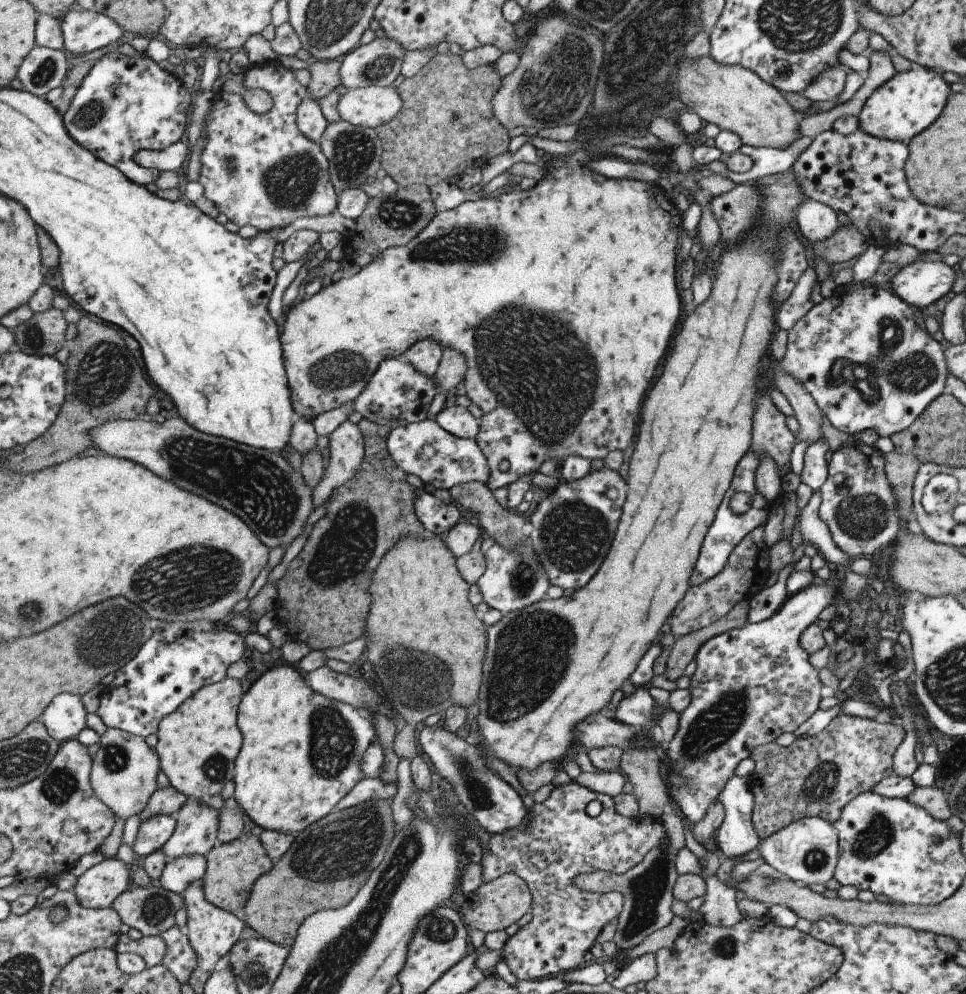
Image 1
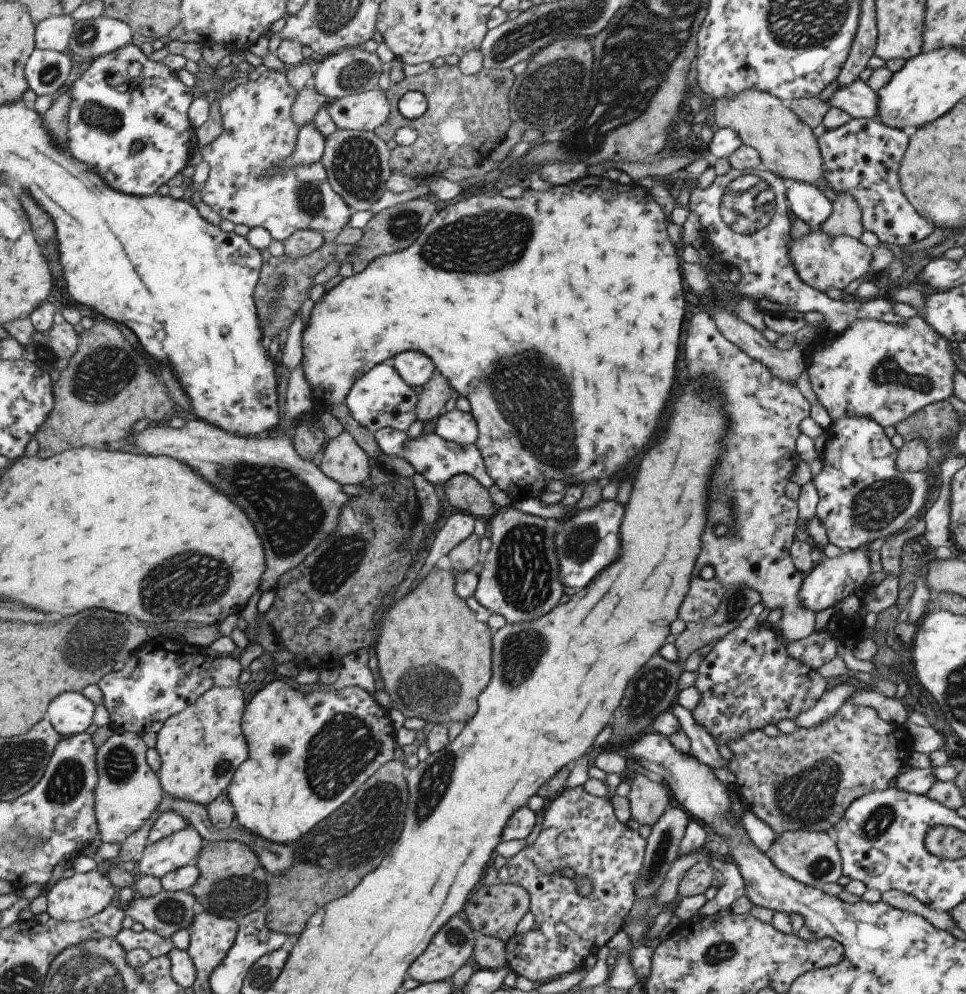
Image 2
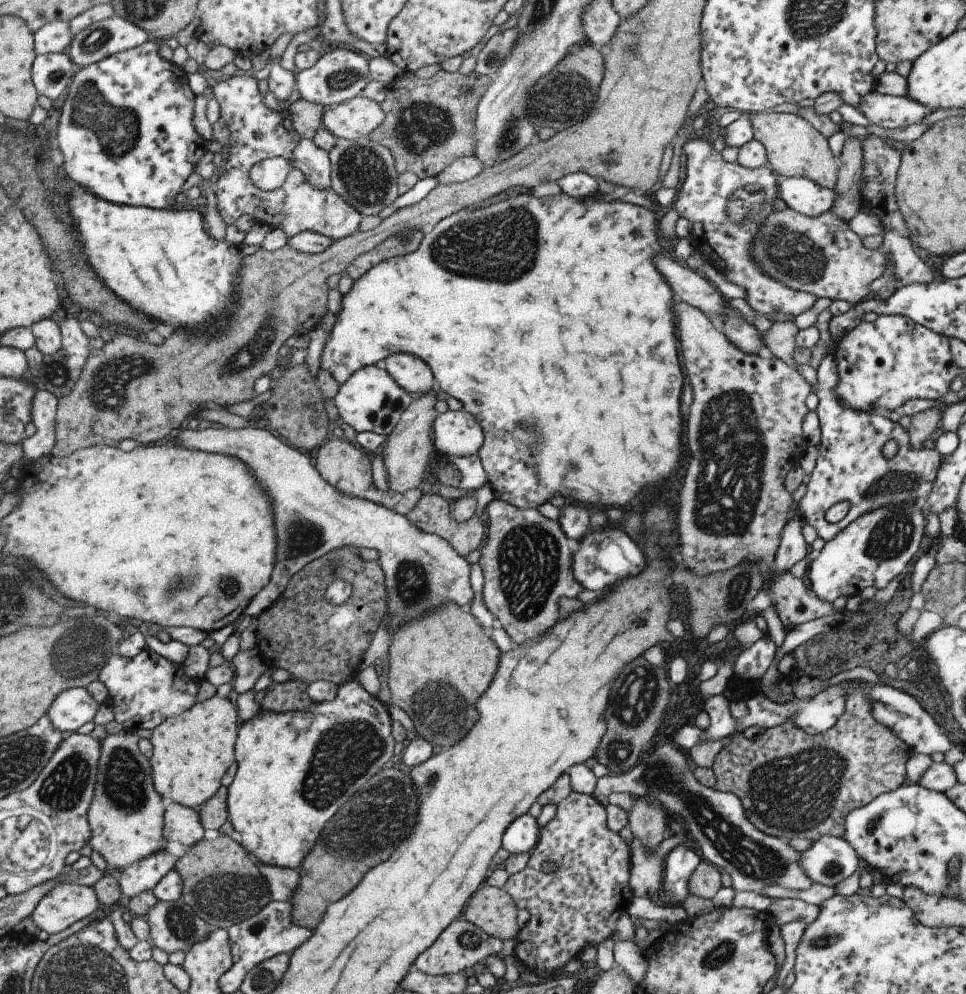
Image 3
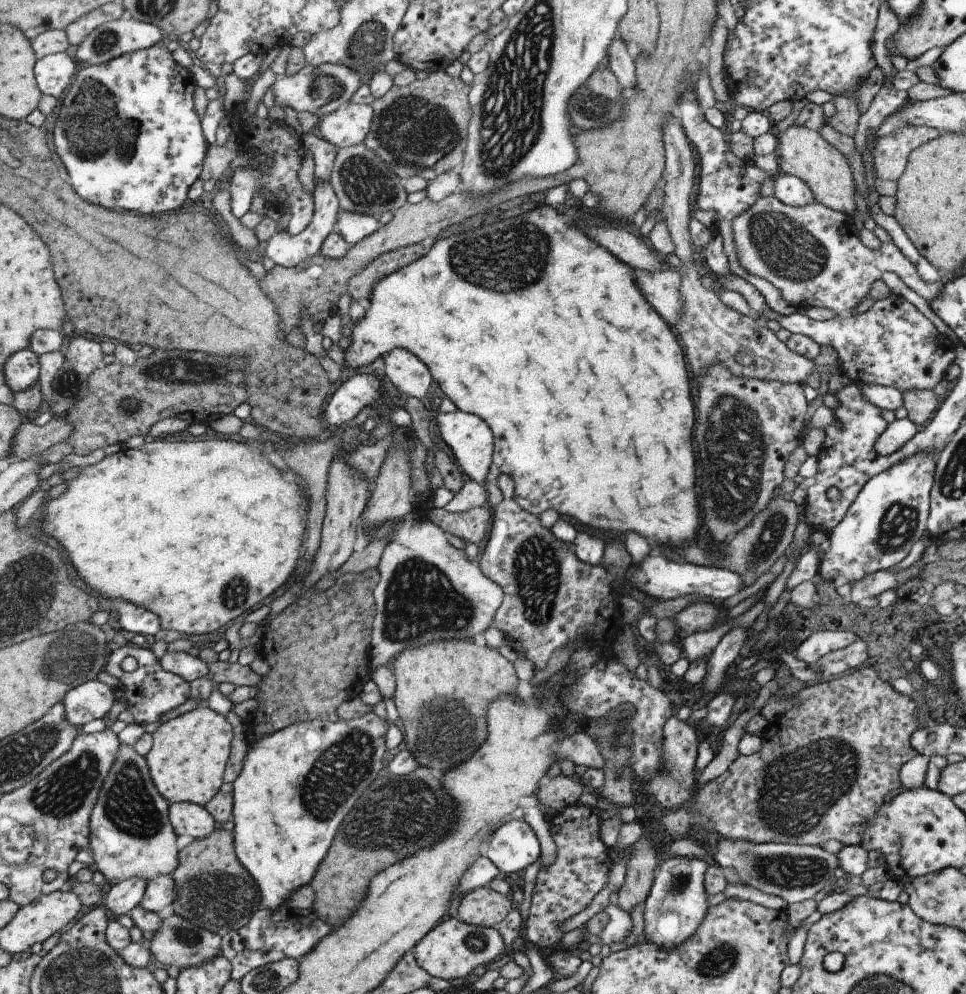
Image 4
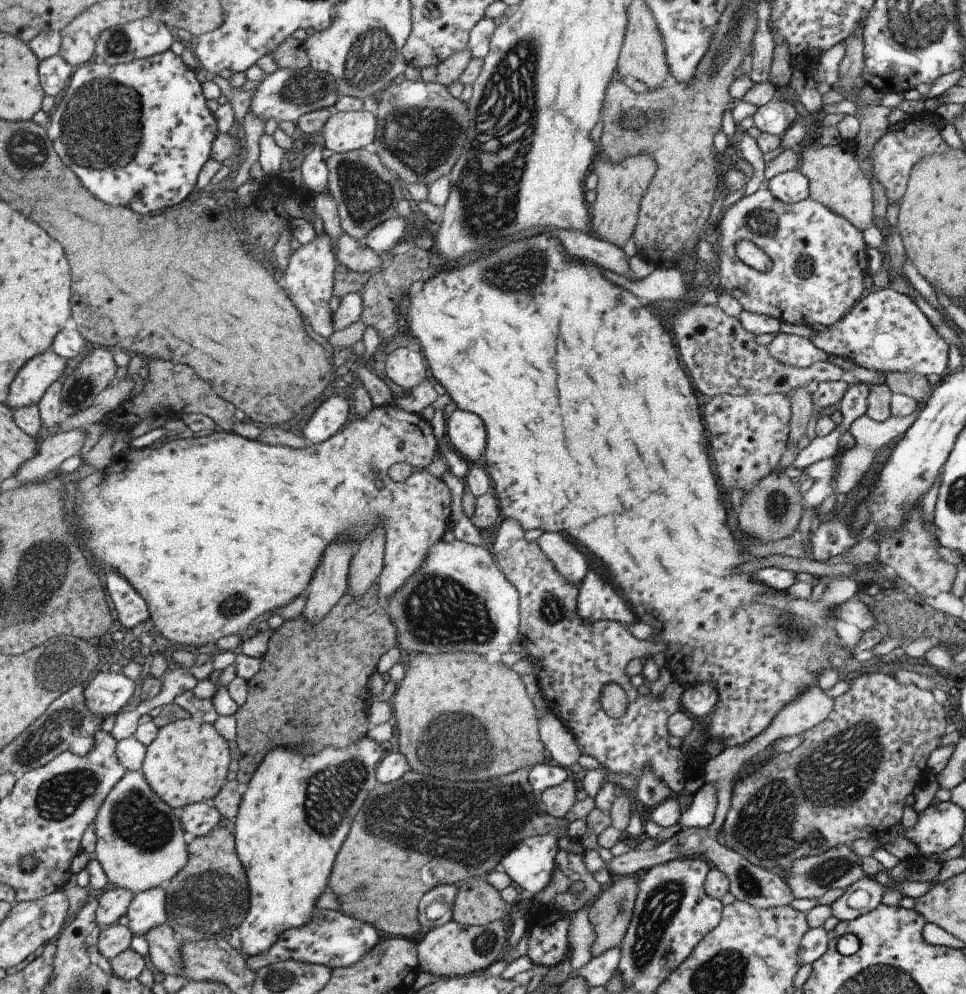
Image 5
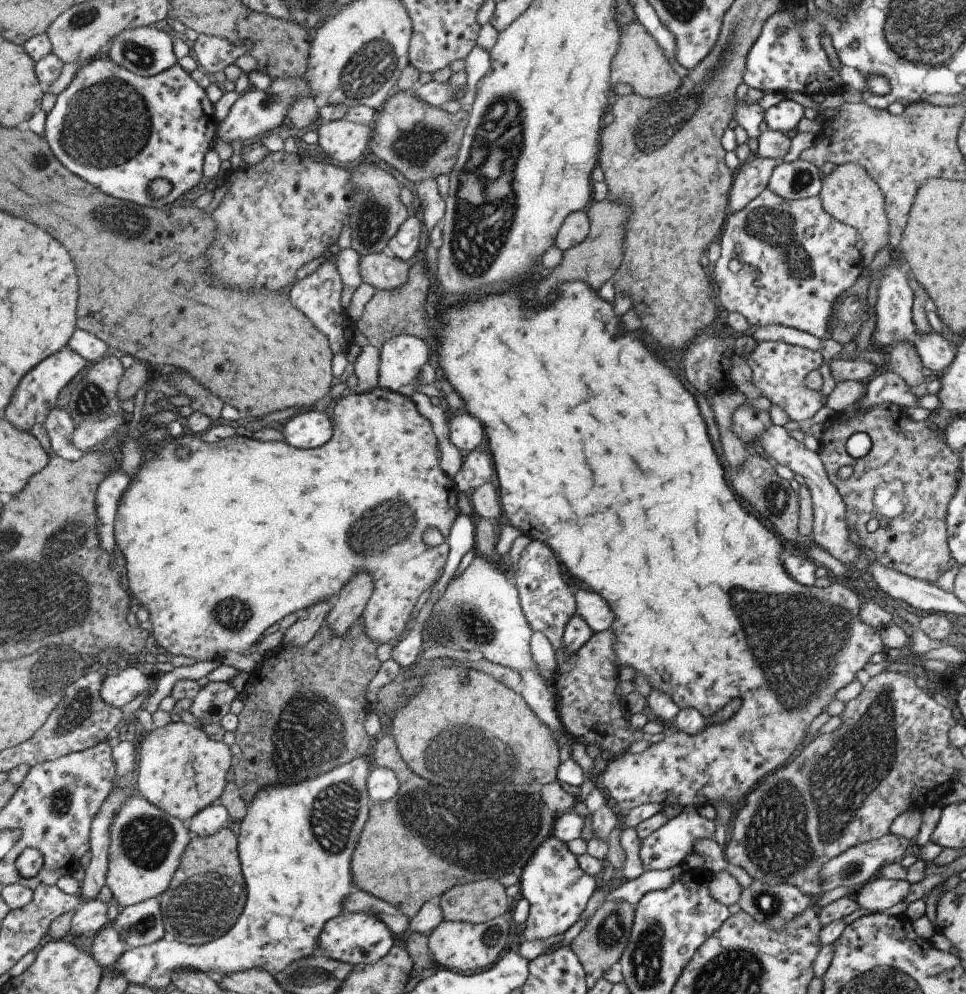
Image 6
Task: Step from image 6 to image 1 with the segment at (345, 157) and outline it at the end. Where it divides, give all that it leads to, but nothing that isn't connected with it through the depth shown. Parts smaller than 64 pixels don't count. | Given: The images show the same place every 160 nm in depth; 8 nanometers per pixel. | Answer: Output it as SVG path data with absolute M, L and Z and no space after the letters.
M371 85L349 89L339 97L337 106L345 122L374 129L389 122L400 111L402 100L396 88Z

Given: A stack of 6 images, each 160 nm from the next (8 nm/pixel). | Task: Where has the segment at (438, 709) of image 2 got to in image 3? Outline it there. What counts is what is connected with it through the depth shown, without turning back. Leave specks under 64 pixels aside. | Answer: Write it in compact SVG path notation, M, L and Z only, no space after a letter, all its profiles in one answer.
M451 601L437 605L436 609L430 610L430 613L425 613L422 617L415 617L399 625L394 633L390 634L390 640L391 644L384 657L387 661L386 682L390 692L387 706L401 708L413 721L417 735L428 740L433 746L451 746L461 736L465 736L475 724L475 700L489 686L501 652L476 618L469 613L469 608L459 608Z

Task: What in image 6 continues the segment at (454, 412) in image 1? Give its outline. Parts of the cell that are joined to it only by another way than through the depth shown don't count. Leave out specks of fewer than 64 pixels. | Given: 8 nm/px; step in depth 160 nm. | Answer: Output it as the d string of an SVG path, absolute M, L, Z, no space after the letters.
M457 414L448 422L448 439L453 448L471 452L483 440L483 428L471 414Z

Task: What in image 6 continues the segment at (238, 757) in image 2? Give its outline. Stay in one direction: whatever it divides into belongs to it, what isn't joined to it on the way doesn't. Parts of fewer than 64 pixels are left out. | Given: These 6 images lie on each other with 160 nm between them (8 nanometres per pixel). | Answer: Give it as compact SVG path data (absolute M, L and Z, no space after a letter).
M171 721L149 732L139 745L139 754L134 783L136 791L149 802L187 823L197 813L201 813L203 809L219 801L228 783L227 774L229 770L235 770L236 766L236 758L231 754L229 745L211 738L205 729L201 730L197 726L182 721Z

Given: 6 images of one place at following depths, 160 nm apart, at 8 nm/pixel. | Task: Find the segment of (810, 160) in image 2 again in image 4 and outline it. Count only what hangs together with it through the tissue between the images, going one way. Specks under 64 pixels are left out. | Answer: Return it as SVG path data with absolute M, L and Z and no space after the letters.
M793 122L783 131L774 130L776 136L775 154L778 156L779 172L800 178L814 196L814 202L827 208L839 211L841 214L852 215L853 180L846 158L831 146L819 133L803 125Z

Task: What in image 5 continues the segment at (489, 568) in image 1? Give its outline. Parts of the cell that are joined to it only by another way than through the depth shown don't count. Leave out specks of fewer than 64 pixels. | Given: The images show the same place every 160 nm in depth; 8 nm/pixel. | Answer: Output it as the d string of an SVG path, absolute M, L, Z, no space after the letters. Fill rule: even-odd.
M511 517L501 518L495 540L491 546L491 554L501 574L510 582L518 594L518 636L522 650L531 660L533 675L536 678L540 695L547 700L549 712L574 736L581 755L595 758L605 770L638 779L645 768L649 768L665 784L672 795L679 795L684 791L685 755L667 743L667 728L665 722L670 714L681 710L680 696L688 687L673 681L665 686L660 696L650 694L639 695L637 689L629 683L625 674L625 666L631 658L641 658L643 655L654 655L664 651L666 646L662 642L639 642L635 640L621 624L613 620L599 620L586 623L577 614L578 588L561 576L552 562L543 554L536 541L527 541L523 537L525 531ZM607 684L617 684L625 690L631 706L631 716L609 718L599 704L601 688Z

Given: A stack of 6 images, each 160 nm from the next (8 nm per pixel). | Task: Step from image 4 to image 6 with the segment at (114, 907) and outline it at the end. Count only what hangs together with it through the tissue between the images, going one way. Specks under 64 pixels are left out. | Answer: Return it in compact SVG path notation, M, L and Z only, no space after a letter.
M95 899L83 904L71 921L68 937L77 938L91 935L91 932L98 933L109 922L109 905L112 902Z

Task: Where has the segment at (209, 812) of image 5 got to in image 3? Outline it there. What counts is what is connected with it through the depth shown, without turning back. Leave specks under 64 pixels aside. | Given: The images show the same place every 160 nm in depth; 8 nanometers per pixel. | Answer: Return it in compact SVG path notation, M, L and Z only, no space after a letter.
M172 802L166 807L164 838L169 842L196 845L205 838L200 809Z

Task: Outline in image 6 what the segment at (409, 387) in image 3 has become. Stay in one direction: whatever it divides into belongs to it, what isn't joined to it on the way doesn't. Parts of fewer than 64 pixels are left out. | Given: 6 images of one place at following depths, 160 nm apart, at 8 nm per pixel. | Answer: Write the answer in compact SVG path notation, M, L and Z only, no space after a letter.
M399 335L387 340L378 351L378 386L397 393L401 386L411 384L419 376L421 366L427 363L427 351L428 346L413 335Z

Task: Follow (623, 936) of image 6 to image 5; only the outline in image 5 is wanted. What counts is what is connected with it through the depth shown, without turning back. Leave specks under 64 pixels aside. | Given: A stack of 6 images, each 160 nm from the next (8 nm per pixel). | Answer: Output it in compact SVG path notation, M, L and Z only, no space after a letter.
M625 875L602 888L590 903L588 919L596 937L591 945L592 957L620 944L627 930L638 889L638 881Z

